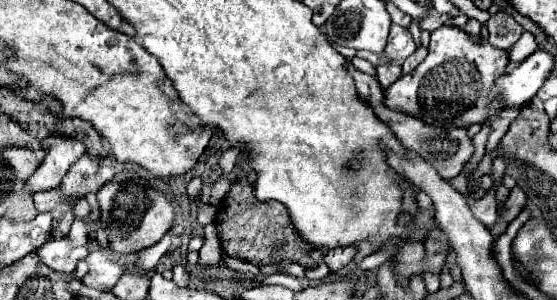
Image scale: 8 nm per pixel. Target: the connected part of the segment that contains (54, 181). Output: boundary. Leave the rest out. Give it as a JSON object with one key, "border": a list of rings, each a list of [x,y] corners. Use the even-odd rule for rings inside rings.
{"border":[[[50,136],[42,140],[42,150],[46,152],[42,166],[24,184],[32,194],[58,188],[68,168],[84,154],[84,144],[64,136]]]}

